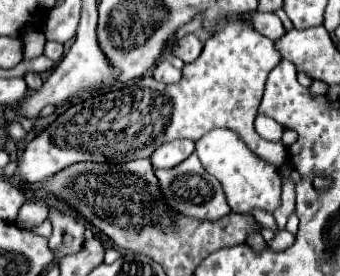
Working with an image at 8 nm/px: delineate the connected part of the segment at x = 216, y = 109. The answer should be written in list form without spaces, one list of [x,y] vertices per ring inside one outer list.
[[[233,20],[205,42],[195,62],[183,66],[183,78],[177,84],[163,84],[145,76],[135,84],[111,88],[65,110],[49,128],[27,142],[19,158],[17,174],[33,184],[49,180],[77,162],[117,164],[149,158],[165,142],[177,138],[199,140],[213,128],[235,130],[255,154],[281,168],[287,158],[285,146],[261,138],[253,126],[267,74],[277,62],[281,58],[273,40],[251,30],[243,20]]]

